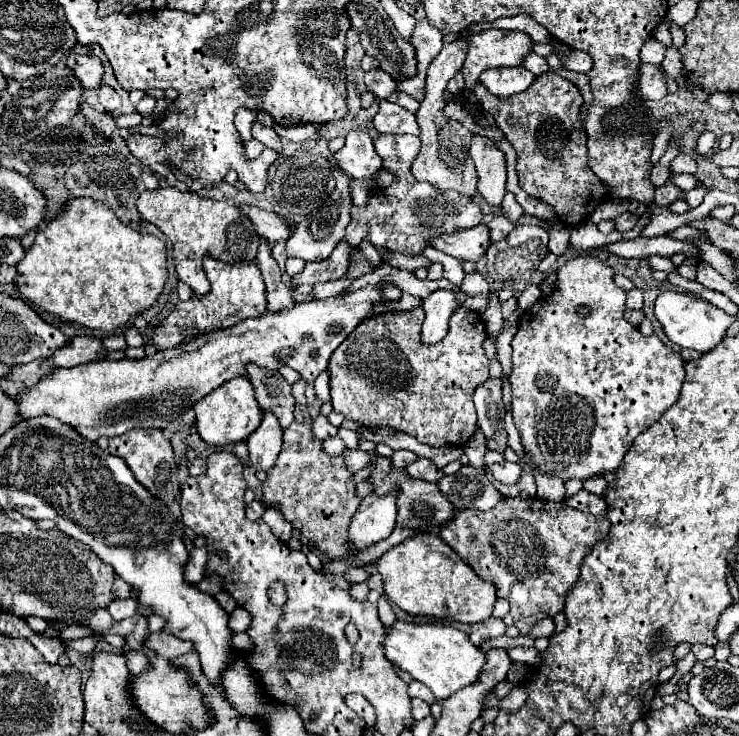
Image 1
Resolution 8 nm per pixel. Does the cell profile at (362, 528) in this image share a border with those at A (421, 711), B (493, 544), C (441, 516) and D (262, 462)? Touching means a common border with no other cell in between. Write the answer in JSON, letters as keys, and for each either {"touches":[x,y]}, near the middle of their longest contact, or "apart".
{"A":"apart","B":"apart","C":{"touches":[395,503]},"D":"apart"}

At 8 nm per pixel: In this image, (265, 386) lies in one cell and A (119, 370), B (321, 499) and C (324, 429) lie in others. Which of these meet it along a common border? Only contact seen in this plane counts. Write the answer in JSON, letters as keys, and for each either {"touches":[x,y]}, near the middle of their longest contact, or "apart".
{"A":{"touches":[258,365]},"B":{"touches":[294,406]},"C":"apart"}

